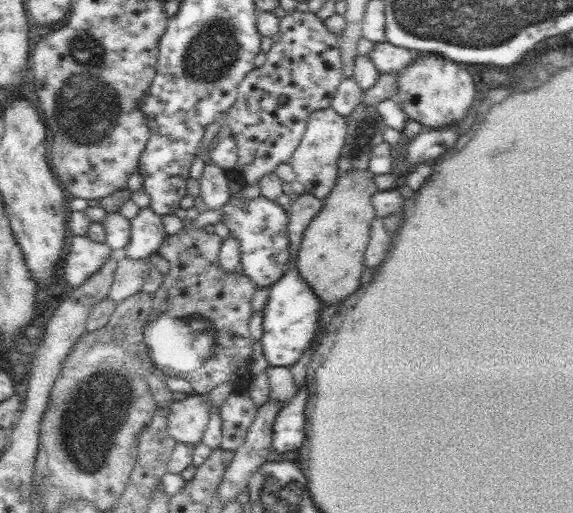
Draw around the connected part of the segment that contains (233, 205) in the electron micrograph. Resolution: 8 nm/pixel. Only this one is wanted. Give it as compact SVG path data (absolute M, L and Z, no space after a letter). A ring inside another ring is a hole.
M241 190L230 193L228 203L221 209L221 221L228 227L229 236L240 240L243 273L258 287L270 287L282 278L289 262L289 213L262 194L251 200L240 198L240 194Z

